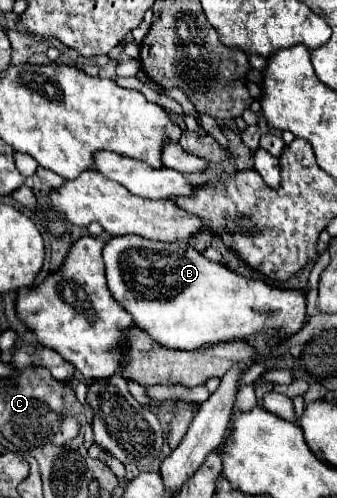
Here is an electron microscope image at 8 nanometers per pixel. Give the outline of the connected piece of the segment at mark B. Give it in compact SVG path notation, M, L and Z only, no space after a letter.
M120 235L120 237L112 237L104 251L102 251L102 257L104 257L104 267L106 267L106 279L108 279L108 289L112 293L112 297L132 315L134 319L134 325L148 333L152 337L152 341L156 341L158 345L162 347L168 347L168 349L198 349L198 347L206 347L206 345L214 345L214 343L224 343L224 341L238 341L238 339L246 339L248 335L252 333L266 333L266 335L282 335L282 337L290 337L294 333L298 333L304 323L306 323L306 299L304 299L304 293L302 291L290 291L290 289L278 289L278 287L272 287L260 279L246 279L246 277L240 277L240 275L234 275L230 273L222 263L212 263L208 261L202 253L198 253L196 249L192 249L190 243L160 243L160 241L148 241L148 239L142 239L138 235Z

